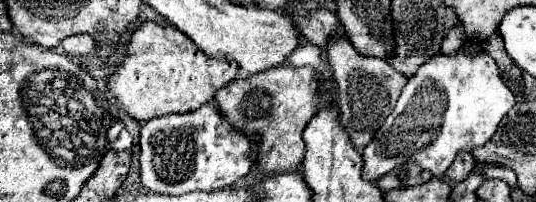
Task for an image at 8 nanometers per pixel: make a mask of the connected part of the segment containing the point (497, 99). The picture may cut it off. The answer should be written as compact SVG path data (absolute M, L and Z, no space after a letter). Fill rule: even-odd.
M457 51L455 57L435 57L407 81L393 113L373 135L373 143L363 149L363 177L377 181L397 165L413 159L419 167L441 177L455 161L457 153L485 145L497 125L513 107L513 93L501 81L497 63L487 53L465 57Z

